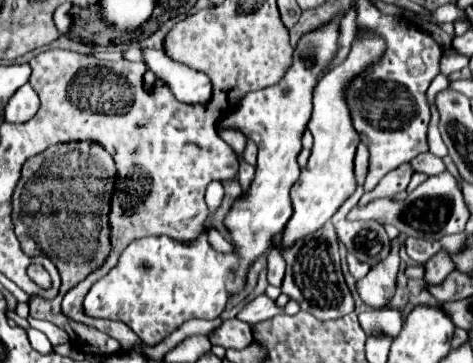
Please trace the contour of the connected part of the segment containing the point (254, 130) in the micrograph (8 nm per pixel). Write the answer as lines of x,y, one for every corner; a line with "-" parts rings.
339,20
301,36
301,40
295,48
293,66
287,70
285,78
275,86
247,92
239,100
237,110
233,110
233,112
229,112
227,116
221,118
221,128
223,130
237,130
243,136
251,138
259,146
255,180
251,182
249,190
243,192
243,196
239,196
233,202
229,214
223,220
223,226
229,230
233,250
227,252
227,254
217,252
207,240
207,230
203,230
197,236
197,240
191,240
189,244
181,244
177,240
171,240
169,236
147,236
147,238
133,240
123,250
117,266
111,268
107,276
97,280
93,284
93,288
89,290
89,294
85,296
87,314
95,314
95,316
101,316
101,318
111,318
111,320
125,322
141,338
143,346
157,346
171,332
175,332
183,322
187,322
191,318
217,318
217,316
221,316
221,312
227,306
227,300
231,296
237,296
245,288
247,272
249,272
251,264
271,248
271,238
285,228
287,220
293,214
291,200
289,200
289,188
299,178
297,154
301,152
301,134
307,128
307,122
311,118
311,92
313,92
317,74
335,56
337,38
339,38

